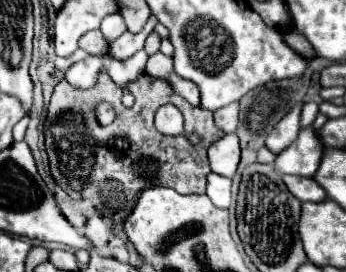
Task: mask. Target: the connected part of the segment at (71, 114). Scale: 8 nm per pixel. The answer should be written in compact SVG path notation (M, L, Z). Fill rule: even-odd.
M100 73L100 83L86 91L72 89L66 81L60 81L54 87L50 105L48 105L48 119L44 123L44 135L46 135L46 153L50 159L50 171L54 181L72 197L72 199L88 199L94 203L94 207L112 223L124 223L126 217L132 213L140 191L150 187L170 187L178 193L204 193L206 191L206 175L210 173L206 149L212 145L208 141L208 129L216 129L214 117L210 111L202 107L192 107L182 97L176 97L172 93L170 85L164 85L164 81L156 81L154 77L140 77L140 81L134 81L128 91L134 95L134 105L124 107L122 103L122 89L112 83L112 79L106 73ZM100 101L108 101L114 111L116 119L110 125L100 125L96 119L96 105ZM172 103L176 105L184 115L184 135L166 137L156 131L154 127L154 113L160 105ZM196 133L202 141L198 145L192 145L188 141L188 135Z

